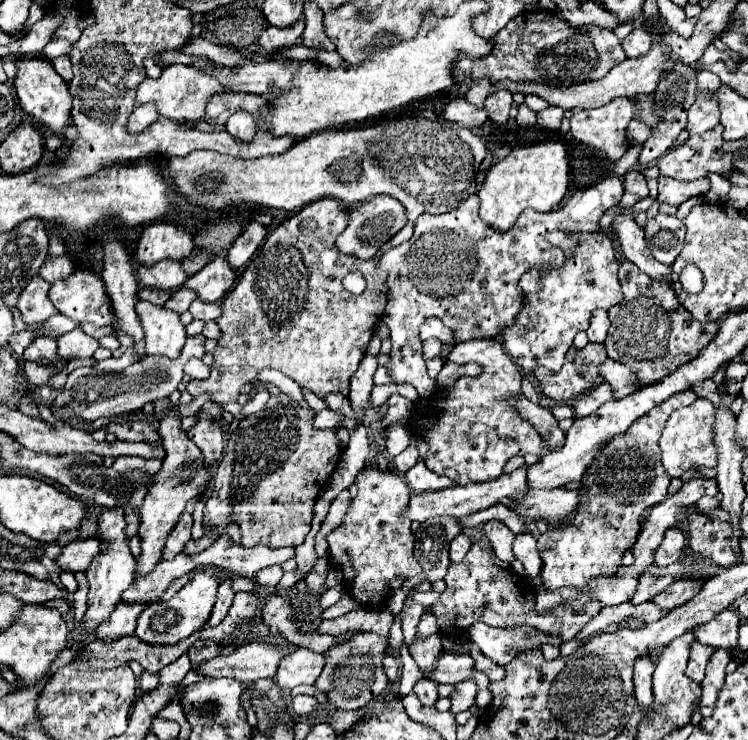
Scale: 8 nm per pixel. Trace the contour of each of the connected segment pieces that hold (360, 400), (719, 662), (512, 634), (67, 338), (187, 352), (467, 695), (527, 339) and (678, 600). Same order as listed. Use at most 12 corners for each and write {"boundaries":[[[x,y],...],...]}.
{"boundaries":[[[366,356],[350,380],[350,406],[366,414],[376,356]],[[714,650],[702,680],[702,716],[710,716],[724,684],[730,652]],[[476,622],[468,640],[506,666],[518,652],[562,644],[530,626],[508,630]],[[80,328],[58,338],[58,356],[66,362],[92,358],[98,342]],[[202,334],[176,360],[148,356],[122,372],[76,368],[60,404],[94,422],[140,410],[206,354]],[[470,680],[458,684],[450,696],[452,714],[460,714],[474,704],[478,686]],[[614,234],[548,240],[574,258],[520,278],[502,344],[524,372],[560,370],[596,308],[622,300]],[[676,580],[652,598],[658,608],[686,604],[700,582]]]}

